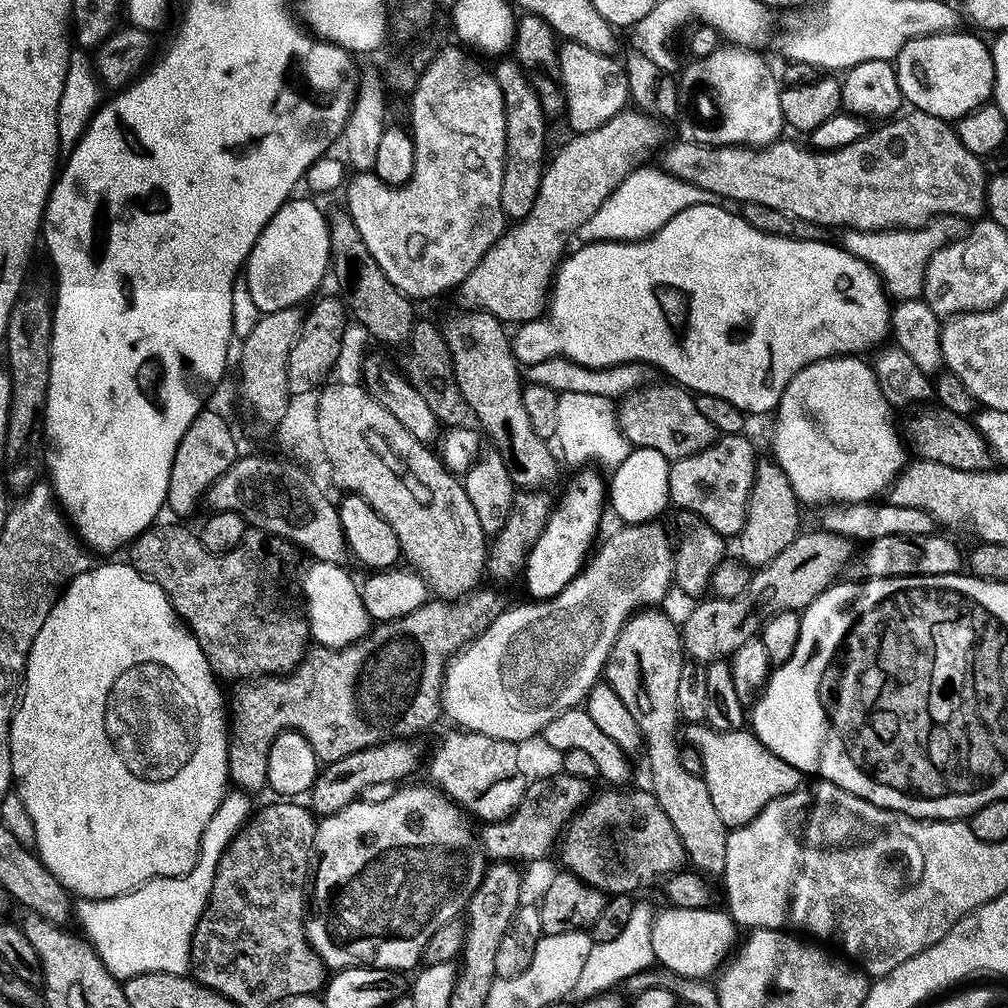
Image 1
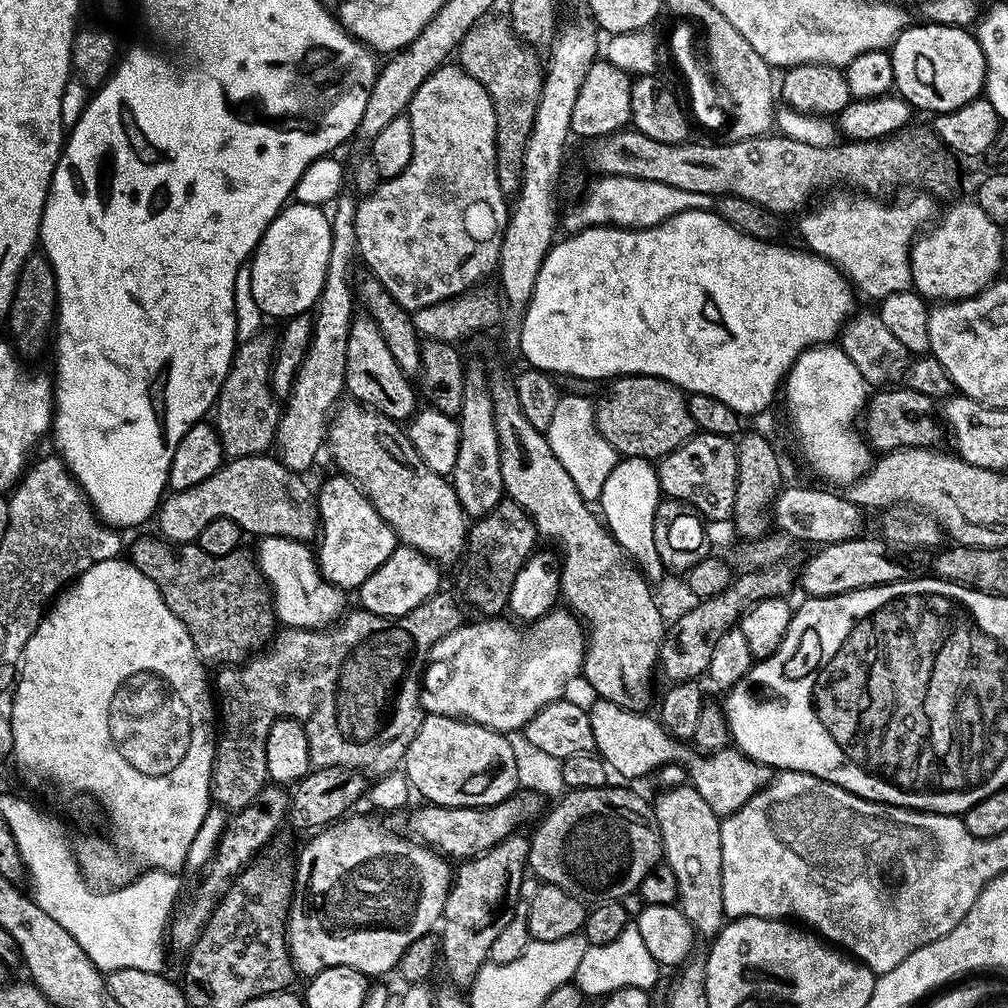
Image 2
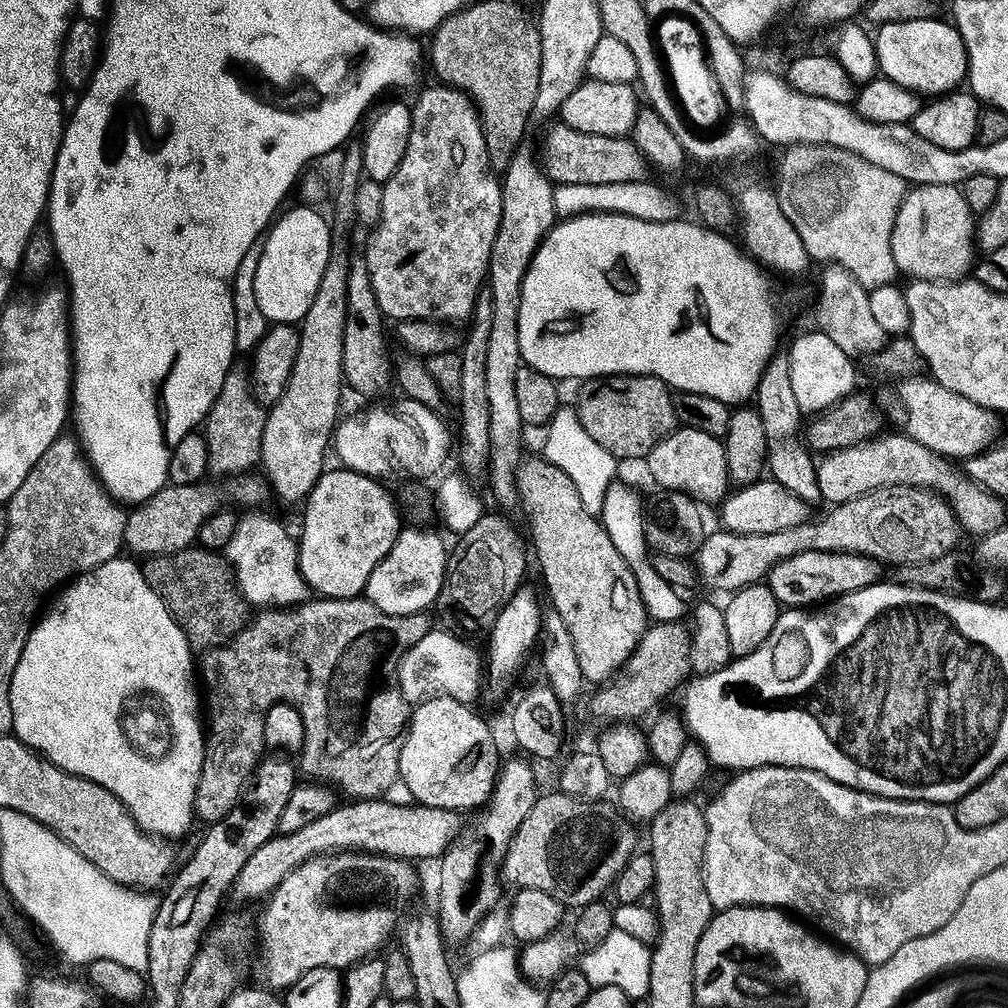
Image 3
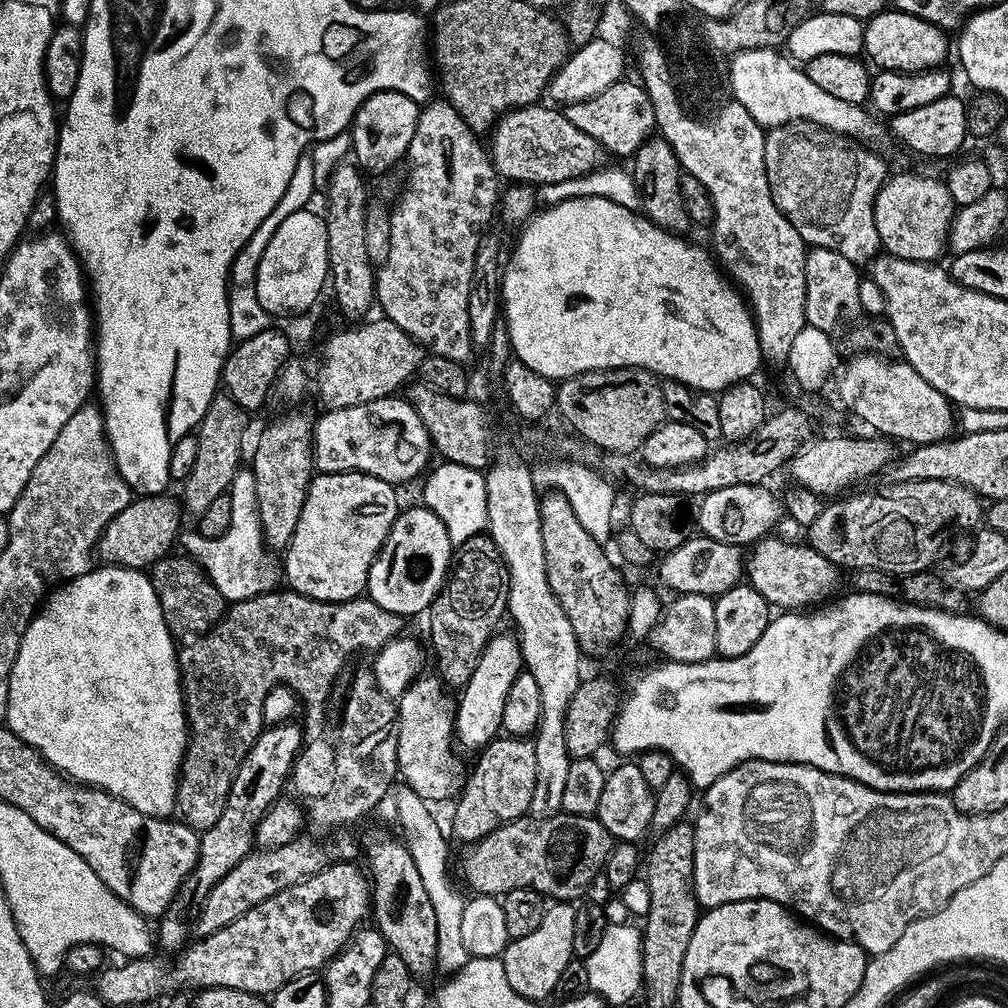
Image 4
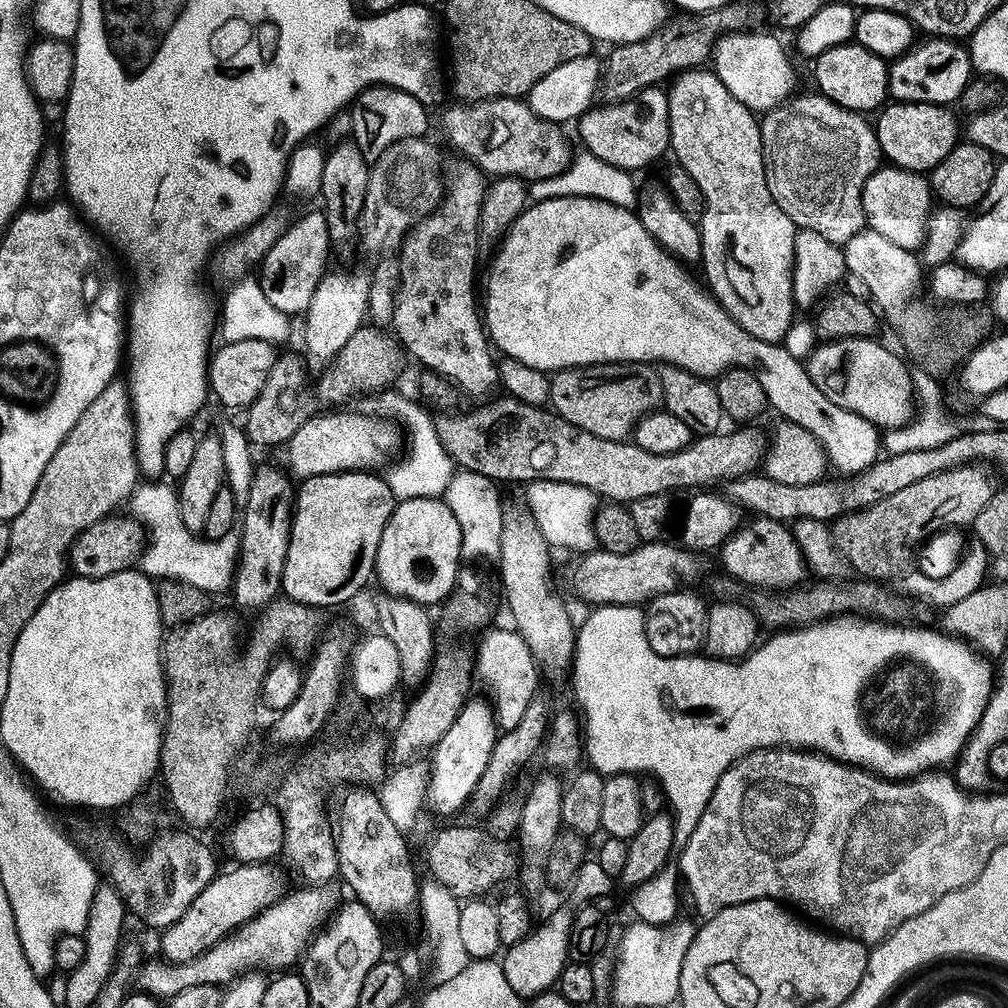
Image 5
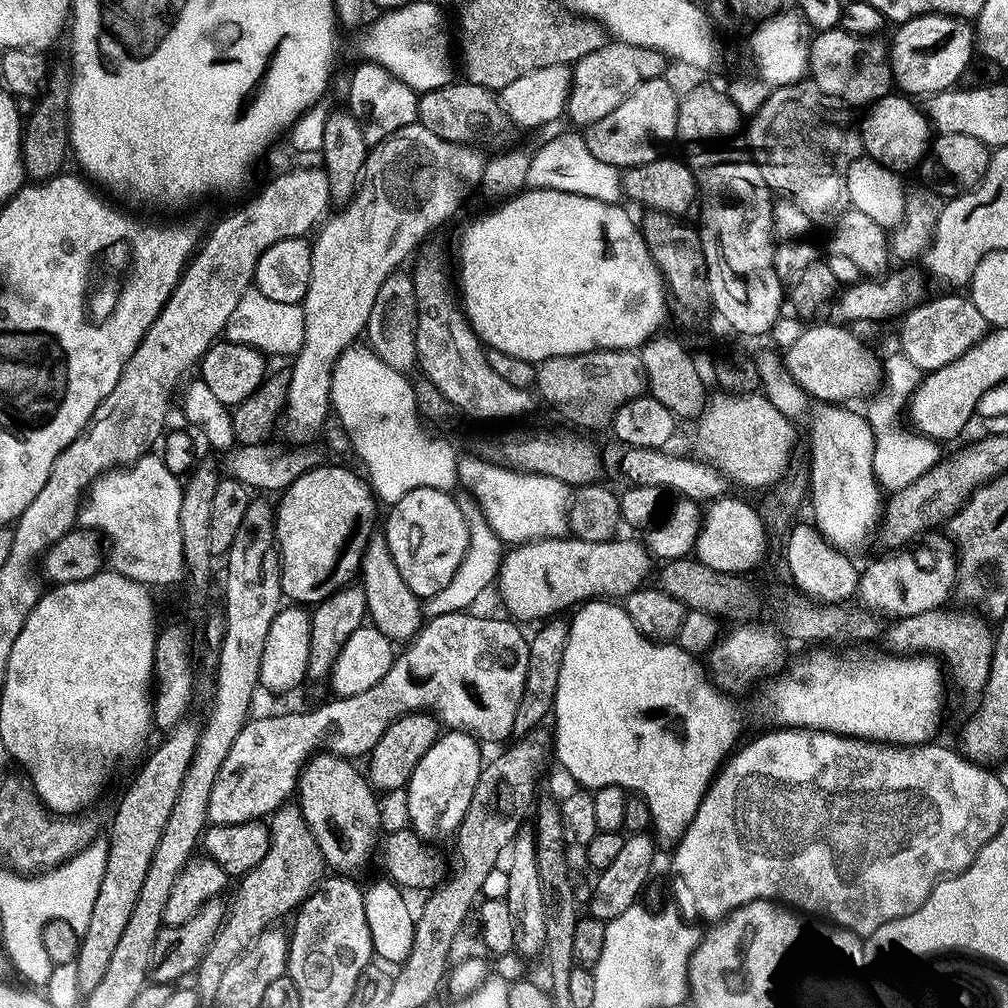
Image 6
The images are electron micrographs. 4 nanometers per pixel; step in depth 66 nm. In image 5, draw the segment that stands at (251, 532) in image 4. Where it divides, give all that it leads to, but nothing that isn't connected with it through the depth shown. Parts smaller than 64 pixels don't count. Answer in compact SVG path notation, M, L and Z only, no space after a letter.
M160 482L144 483L141 483L130 497L131 515L144 525L148 543L140 553L139 571L149 578L163 578L189 584L212 596L218 592L226 592L231 587L239 560L239 531L232 529L222 538L214 540L197 538L183 525L182 518L179 517L176 488L173 485L156 484Z

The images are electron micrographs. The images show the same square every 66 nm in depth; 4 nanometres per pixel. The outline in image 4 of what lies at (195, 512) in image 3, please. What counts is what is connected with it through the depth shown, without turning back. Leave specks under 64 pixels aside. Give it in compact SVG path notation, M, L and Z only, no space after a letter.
M168 494L158 496L140 496L133 499L132 503L122 510L106 526L106 530L100 535L98 556L105 565L119 566L121 568L151 569L152 565L162 557L173 551L172 543L177 543L181 535L180 514L182 508L168 497Z

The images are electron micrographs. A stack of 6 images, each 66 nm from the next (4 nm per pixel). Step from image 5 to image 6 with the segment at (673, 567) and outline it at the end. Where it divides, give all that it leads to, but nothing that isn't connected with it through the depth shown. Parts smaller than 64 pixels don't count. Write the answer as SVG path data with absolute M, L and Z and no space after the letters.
M554 537L530 540L509 547L503 553L498 587L500 600L516 622L544 622L557 615L559 608L593 602L636 602L648 593L650 585L669 567L670 558L650 551L641 539L629 538L618 546L577 542L559 544Z

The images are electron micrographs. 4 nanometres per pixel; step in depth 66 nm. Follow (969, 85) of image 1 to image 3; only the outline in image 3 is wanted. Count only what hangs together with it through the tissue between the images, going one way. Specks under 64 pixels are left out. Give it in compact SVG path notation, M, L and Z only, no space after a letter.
M932 17L930 19L910 19L907 22L894 22L894 23L884 23L877 27L875 36L873 37L874 48L876 56L878 58L879 73L887 80L892 80L898 82L900 86L906 89L910 89L913 92L922 96L937 96L945 95L946 93L953 91L960 83L967 77L968 71L968 56L965 53L965 44L962 42L961 34L955 28L953 23L949 21L942 21L941 18Z

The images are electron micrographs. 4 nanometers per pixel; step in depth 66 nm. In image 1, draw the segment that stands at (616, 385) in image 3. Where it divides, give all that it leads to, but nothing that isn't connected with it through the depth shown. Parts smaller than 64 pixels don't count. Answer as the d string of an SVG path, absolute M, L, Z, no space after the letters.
M675 382L664 383L668 384L649 383L627 393L619 401L618 419L620 432L633 449L658 450L659 454L671 462L706 450L717 440L718 433L699 412L693 393Z

